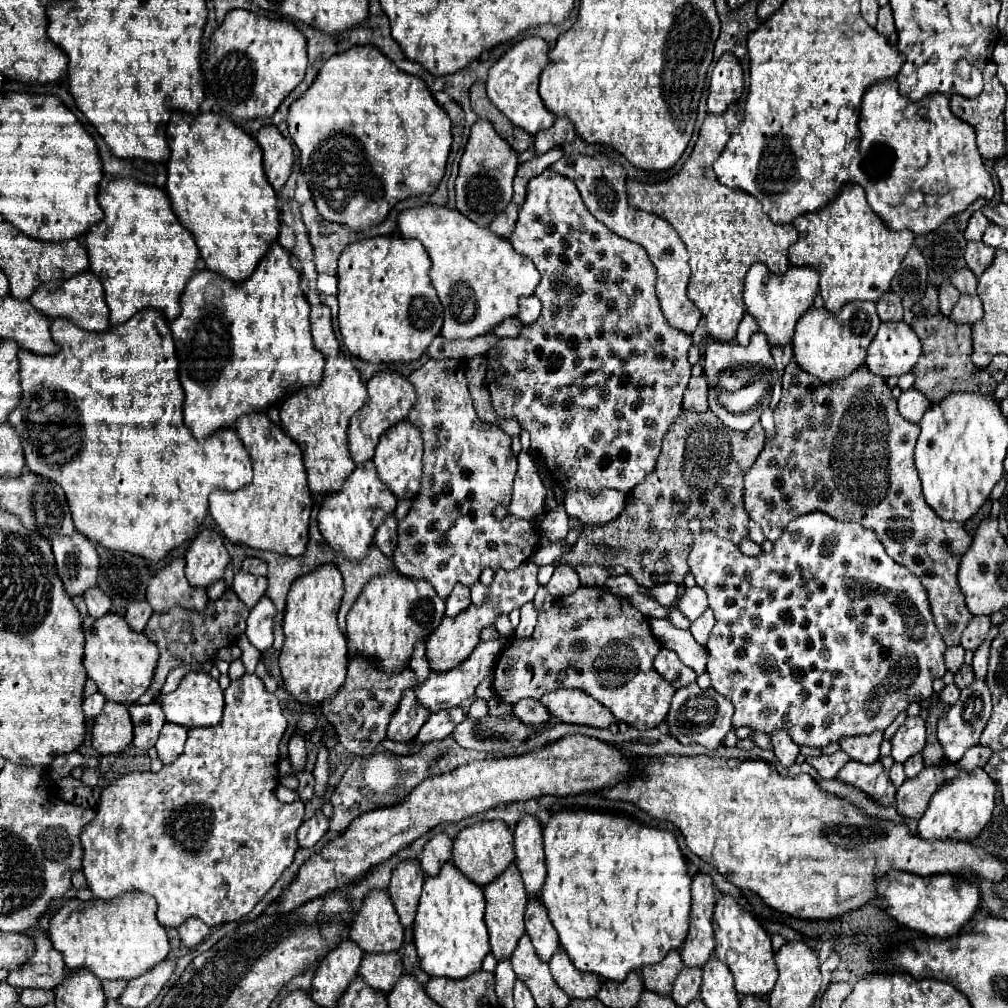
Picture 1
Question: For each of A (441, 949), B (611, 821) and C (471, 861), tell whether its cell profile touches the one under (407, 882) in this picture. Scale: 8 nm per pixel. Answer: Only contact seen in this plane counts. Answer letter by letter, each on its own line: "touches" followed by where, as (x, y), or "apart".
A: touches (418, 900)
B: apart
C: apart

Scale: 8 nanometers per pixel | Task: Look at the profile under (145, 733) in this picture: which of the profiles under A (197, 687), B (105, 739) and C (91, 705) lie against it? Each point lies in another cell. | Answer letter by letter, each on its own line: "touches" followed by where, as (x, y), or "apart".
A: touches (163, 709)
B: touches (131, 723)
C: apart

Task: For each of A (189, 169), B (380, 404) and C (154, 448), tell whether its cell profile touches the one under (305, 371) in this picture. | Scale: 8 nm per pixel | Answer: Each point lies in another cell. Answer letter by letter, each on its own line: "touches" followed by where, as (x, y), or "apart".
A: touches (255, 268)
B: apart
C: touches (184, 393)

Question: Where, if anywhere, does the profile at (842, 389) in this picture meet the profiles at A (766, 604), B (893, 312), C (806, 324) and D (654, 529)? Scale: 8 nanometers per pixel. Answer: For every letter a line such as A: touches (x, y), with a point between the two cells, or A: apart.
A: touches (887, 555)
B: apart
C: touches (818, 377)
D: touches (742, 482)

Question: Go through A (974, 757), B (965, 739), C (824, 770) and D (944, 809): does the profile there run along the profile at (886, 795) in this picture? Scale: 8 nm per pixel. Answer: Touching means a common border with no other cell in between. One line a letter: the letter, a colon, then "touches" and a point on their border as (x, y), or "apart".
A: apart
B: apart
C: touches (841, 767)
D: apart

